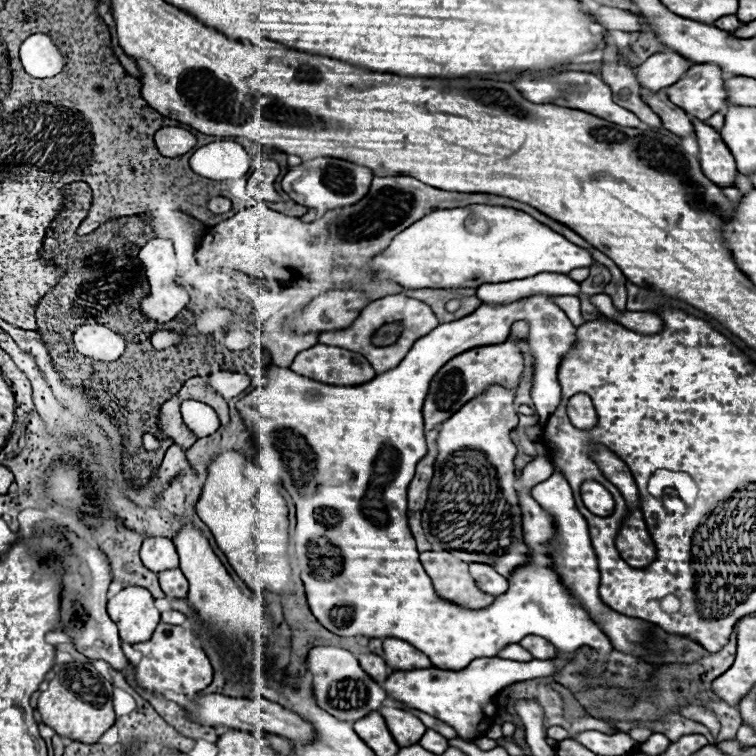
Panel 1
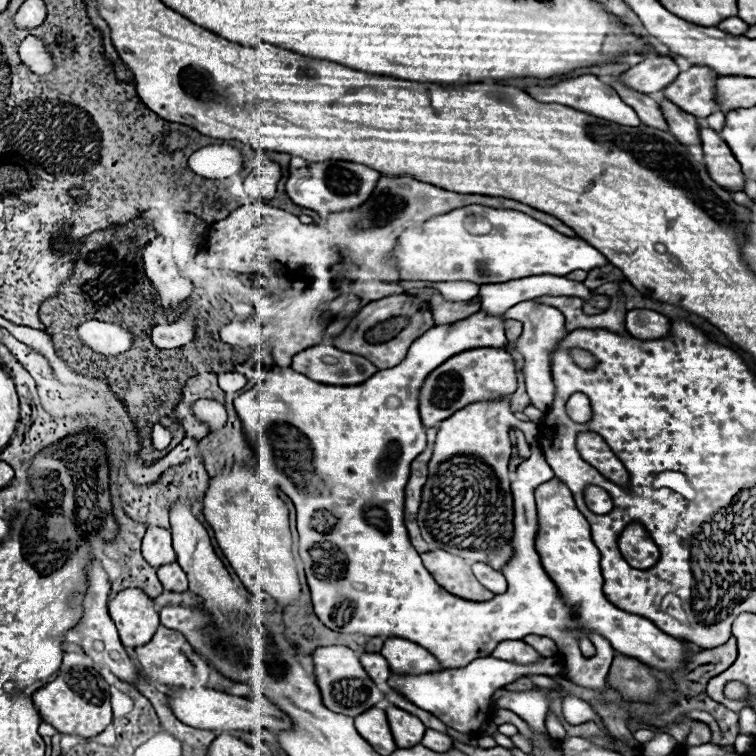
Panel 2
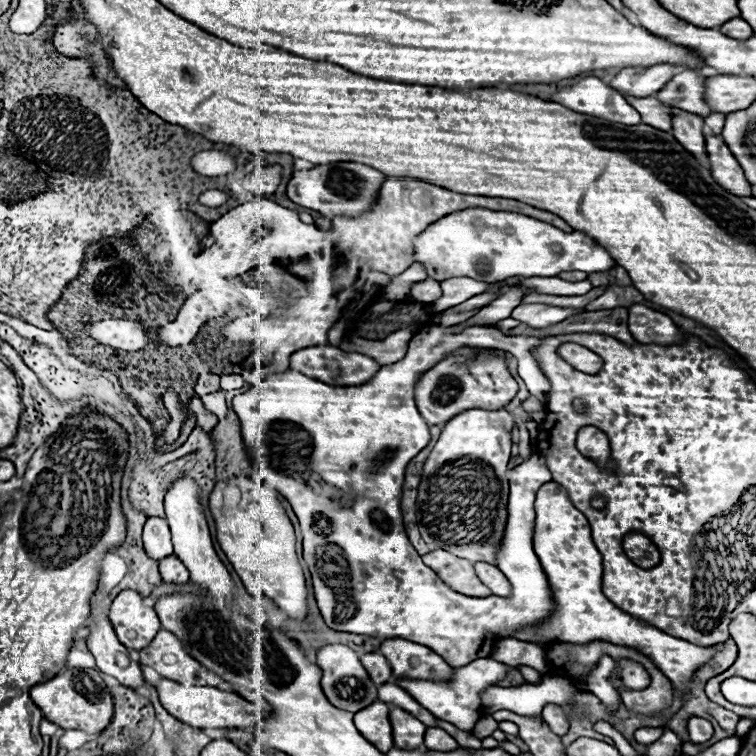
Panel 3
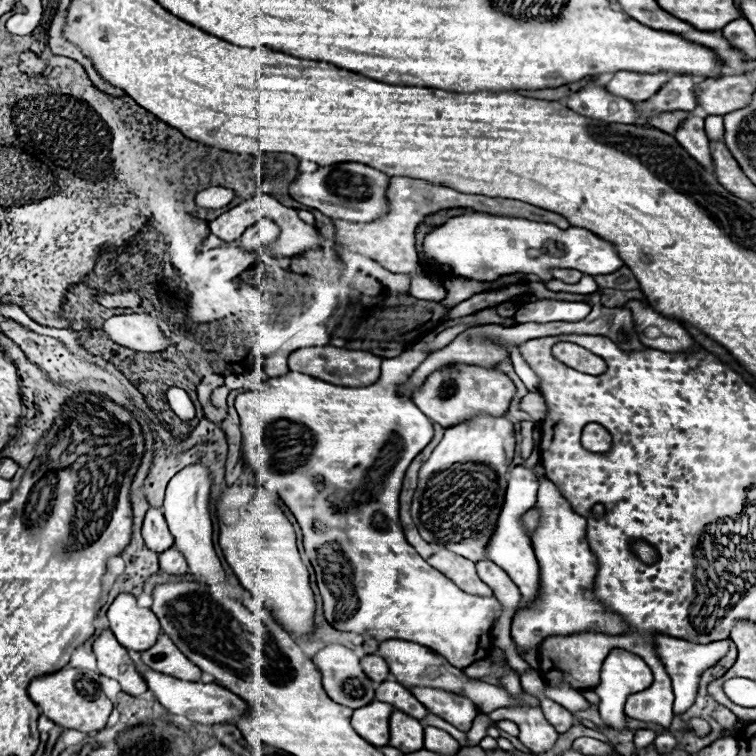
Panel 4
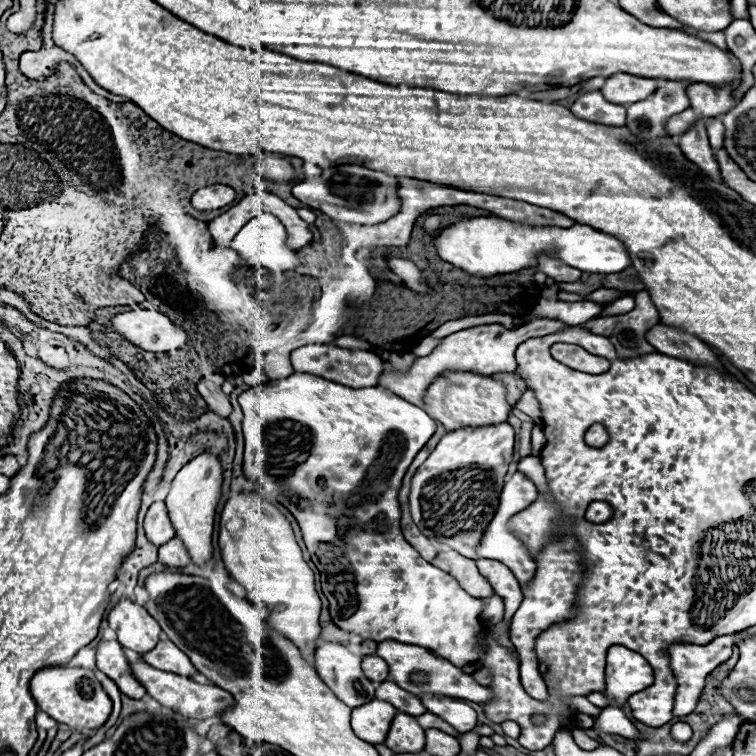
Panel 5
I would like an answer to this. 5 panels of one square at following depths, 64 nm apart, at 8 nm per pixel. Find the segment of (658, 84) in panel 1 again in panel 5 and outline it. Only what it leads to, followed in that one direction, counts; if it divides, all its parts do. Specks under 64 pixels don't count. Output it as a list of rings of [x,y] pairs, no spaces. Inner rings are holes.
[[[612,74],[606,84],[602,86],[602,94],[610,102],[620,102],[620,104],[632,104],[648,98],[654,94],[660,86],[662,78],[642,78],[642,76],[632,76],[632,74]]]

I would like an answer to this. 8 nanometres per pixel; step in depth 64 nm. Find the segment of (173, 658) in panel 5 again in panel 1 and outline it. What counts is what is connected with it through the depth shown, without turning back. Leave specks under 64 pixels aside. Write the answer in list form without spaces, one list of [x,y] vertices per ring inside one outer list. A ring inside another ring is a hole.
[[[160,622],[148,642],[134,644],[134,650],[142,654],[140,662],[134,666],[138,686],[144,688],[146,692],[160,696],[164,696],[166,690],[184,694],[196,694],[204,690],[212,682],[212,666],[206,652],[194,644],[194,638],[196,636],[190,628]]]

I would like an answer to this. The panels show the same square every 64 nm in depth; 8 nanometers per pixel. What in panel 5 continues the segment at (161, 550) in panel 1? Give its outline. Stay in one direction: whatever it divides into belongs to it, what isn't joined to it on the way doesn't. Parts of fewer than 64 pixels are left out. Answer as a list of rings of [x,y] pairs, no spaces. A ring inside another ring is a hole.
[[[154,502],[148,512],[146,512],[146,518],[144,518],[144,532],[146,532],[146,538],[156,546],[160,548],[164,542],[172,540],[172,536],[176,536],[172,524],[170,524],[170,518],[168,518],[168,512],[166,512],[166,504],[164,502]]]

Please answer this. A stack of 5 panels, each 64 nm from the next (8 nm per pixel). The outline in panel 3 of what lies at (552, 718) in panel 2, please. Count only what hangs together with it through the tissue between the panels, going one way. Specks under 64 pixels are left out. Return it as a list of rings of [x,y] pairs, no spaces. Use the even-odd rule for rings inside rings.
[[[547,704],[542,710],[542,719],[558,736],[564,736],[569,728],[569,717],[564,710],[556,704]]]

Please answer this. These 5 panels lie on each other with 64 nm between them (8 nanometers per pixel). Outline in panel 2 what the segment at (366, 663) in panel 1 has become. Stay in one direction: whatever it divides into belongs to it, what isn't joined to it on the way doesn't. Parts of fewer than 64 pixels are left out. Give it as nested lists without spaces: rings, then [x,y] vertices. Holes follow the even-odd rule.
[[[360,654],[360,664],[378,686],[384,686],[392,674],[392,670],[388,668],[388,662],[380,654]]]

